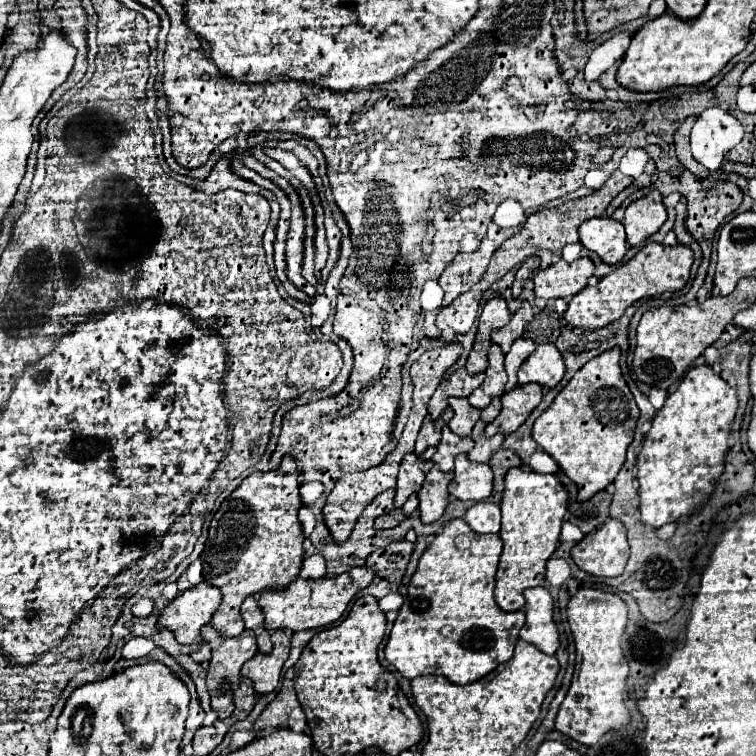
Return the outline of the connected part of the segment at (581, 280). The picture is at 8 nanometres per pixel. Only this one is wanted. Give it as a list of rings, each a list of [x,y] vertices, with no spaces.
[[[577,257],[571,263],[565,259],[559,259],[551,263],[547,269],[537,271],[533,275],[535,305],[543,309],[551,299],[577,295],[581,289],[587,287],[587,281],[593,275],[593,269],[595,265],[589,257]]]

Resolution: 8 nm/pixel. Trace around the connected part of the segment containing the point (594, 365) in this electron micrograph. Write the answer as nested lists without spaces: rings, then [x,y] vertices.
[[[613,347],[585,363],[533,425],[535,443],[577,483],[579,501],[591,499],[615,479],[633,441],[639,409],[621,375],[619,355],[619,347]]]

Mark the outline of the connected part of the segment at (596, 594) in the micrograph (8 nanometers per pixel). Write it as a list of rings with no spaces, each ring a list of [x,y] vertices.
[[[579,589],[567,605],[567,617],[575,639],[577,659],[571,687],[555,719],[555,729],[579,743],[593,745],[605,731],[629,723],[629,711],[623,701],[629,665],[621,649],[621,635],[627,625],[627,605],[615,593]]]

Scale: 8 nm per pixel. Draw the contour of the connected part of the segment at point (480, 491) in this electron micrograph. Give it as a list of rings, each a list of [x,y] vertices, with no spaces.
[[[465,453],[455,457],[455,477],[449,483],[449,493],[463,501],[483,501],[493,489],[493,471],[487,463],[469,461]]]

